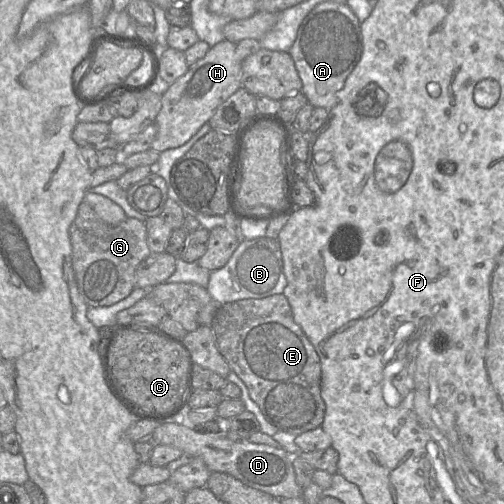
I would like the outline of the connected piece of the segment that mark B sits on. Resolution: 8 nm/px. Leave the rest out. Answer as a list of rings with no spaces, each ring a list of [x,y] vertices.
[[[264,236],[241,240],[228,262],[222,268],[210,272],[206,289],[213,301],[224,304],[247,298],[265,298],[281,294],[286,286],[287,279],[283,271],[278,239]]]

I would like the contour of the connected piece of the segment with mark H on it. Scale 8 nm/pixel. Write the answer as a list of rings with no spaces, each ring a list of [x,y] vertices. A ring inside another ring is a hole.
[[[225,39],[210,47],[206,55],[174,83],[163,86],[162,106],[155,120],[158,133],[151,149],[162,153],[189,141],[210,120],[217,107],[242,87],[242,61],[236,53],[236,43]]]

